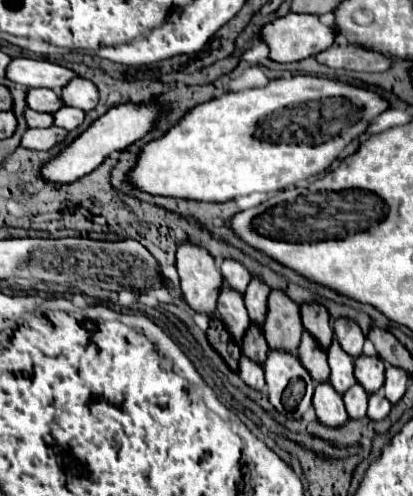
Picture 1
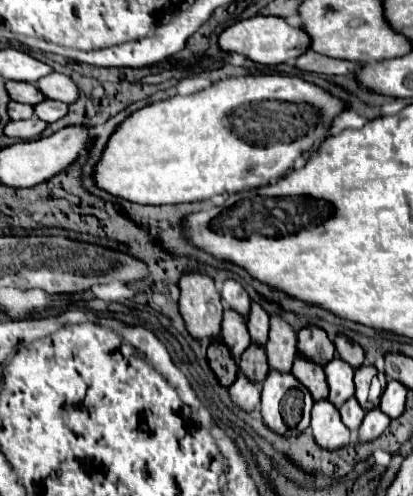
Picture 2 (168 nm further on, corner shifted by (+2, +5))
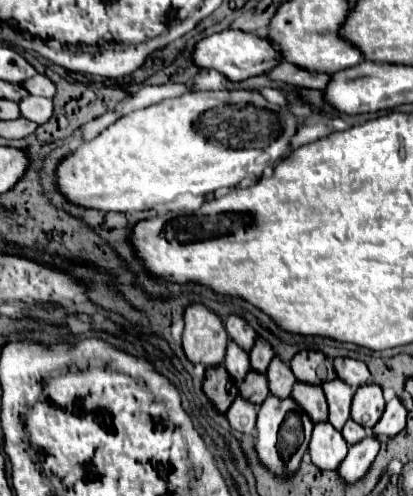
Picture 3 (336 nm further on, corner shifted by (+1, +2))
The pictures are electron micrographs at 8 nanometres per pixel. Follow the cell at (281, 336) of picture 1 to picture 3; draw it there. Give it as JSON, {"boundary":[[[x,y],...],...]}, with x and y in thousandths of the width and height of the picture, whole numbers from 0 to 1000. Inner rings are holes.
{"boundary":[[[668,714],[644,746],[644,758],[649,758],[649,778],[654,778],[654,794],[663,798],[702,798],[707,790],[707,778],[717,770],[712,762],[712,750],[702,746],[702,738]]]}

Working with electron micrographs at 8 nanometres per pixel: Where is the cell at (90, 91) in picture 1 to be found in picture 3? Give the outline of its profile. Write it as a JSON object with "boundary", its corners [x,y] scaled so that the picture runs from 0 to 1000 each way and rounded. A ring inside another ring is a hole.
{"boundary":[[[82,153],[53,169],[77,194],[107,194],[107,198],[131,198],[136,194],[136,173],[121,157],[111,153]]]}

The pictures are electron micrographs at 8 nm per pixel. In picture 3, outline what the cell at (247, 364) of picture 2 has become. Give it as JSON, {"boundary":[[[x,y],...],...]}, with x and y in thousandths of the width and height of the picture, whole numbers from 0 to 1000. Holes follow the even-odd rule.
{"boundary":[[[605,746],[605,750],[596,754],[596,762],[591,762],[591,770],[576,778],[576,786],[581,786],[581,794],[586,794],[596,806],[605,806],[605,810],[620,815],[620,819],[630,819],[630,815],[644,806],[644,798],[654,794],[644,758],[630,754],[630,750],[615,750],[615,746]]]}

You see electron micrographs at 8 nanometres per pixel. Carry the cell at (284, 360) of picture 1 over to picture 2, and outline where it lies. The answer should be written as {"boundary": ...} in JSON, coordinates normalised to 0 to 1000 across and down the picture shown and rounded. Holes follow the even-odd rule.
{"boundary":[[[651,748],[651,760],[637,772],[632,784],[632,837],[642,857],[685,881],[714,881],[724,877],[719,865],[700,865],[685,853],[680,841],[680,804],[690,800],[690,792],[709,780],[724,780],[724,768],[705,756],[705,752],[676,752],[676,748]]]}

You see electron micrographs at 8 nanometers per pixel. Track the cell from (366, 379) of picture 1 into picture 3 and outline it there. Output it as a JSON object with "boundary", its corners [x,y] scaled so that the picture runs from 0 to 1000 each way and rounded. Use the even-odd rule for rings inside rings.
{"boundary":[[[877,774],[862,782],[852,802],[852,843],[881,863],[901,867],[920,847],[932,817],[925,782],[915,774]]]}

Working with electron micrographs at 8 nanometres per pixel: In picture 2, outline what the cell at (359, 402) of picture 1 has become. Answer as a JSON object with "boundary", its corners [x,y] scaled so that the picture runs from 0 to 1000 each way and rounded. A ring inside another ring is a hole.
{"boundary":[[[850,800],[850,804],[821,825],[821,833],[826,833],[826,849],[831,849],[831,853],[840,857],[840,865],[850,865],[850,869],[869,865],[874,849],[879,849],[879,837],[884,837],[884,829],[879,829],[874,817],[860,808],[860,800]]]}

